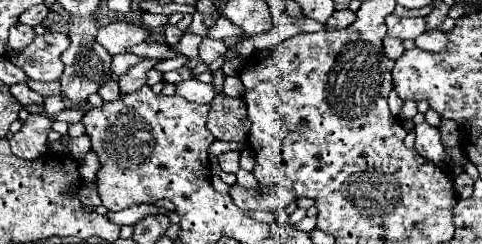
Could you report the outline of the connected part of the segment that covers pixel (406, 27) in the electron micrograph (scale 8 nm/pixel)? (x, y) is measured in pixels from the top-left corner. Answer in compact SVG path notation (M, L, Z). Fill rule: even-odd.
M386 16L386 26L388 26L388 36L396 38L416 38L426 32L426 18L400 18L400 16Z

